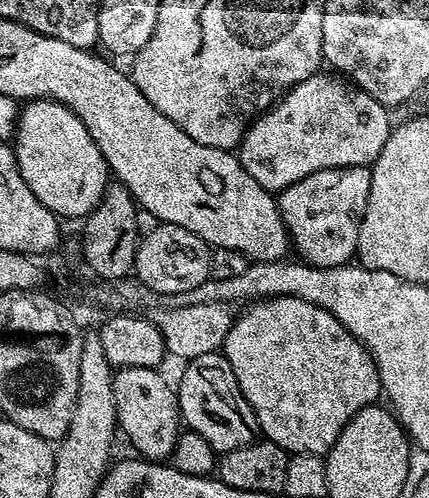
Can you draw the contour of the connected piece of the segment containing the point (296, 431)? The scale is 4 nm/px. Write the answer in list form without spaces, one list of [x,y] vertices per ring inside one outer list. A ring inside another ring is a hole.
[[[278,294],[273,298],[261,298],[245,306],[248,307],[246,307],[241,314],[239,311],[239,313],[235,315],[232,327],[228,335],[224,338],[222,353],[234,372],[234,380],[238,380],[238,388],[242,392],[242,396],[246,396],[246,400],[254,412],[259,433],[263,435],[267,441],[278,444],[283,450],[287,450],[289,455],[327,455],[328,449],[332,447],[334,440],[338,440],[342,428],[346,428],[348,421],[362,408],[373,405],[373,403],[381,397],[382,391],[380,389],[378,368],[374,364],[372,357],[369,356],[368,349],[364,347],[333,314],[326,312],[326,308],[318,308],[318,304],[310,304],[306,300],[298,300],[294,296]]]

